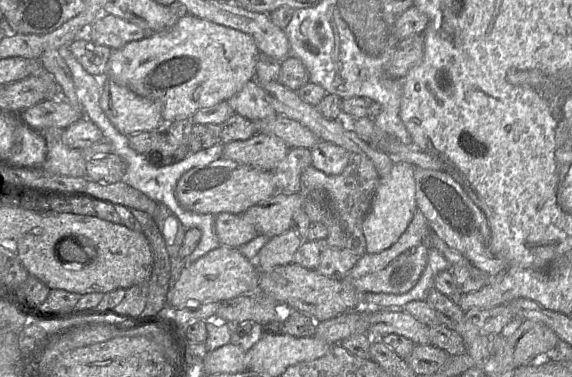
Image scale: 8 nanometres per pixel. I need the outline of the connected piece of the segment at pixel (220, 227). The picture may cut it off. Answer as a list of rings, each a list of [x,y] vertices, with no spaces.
[[[219,213],[215,216],[215,232],[221,245],[239,248],[259,233],[242,214]]]

